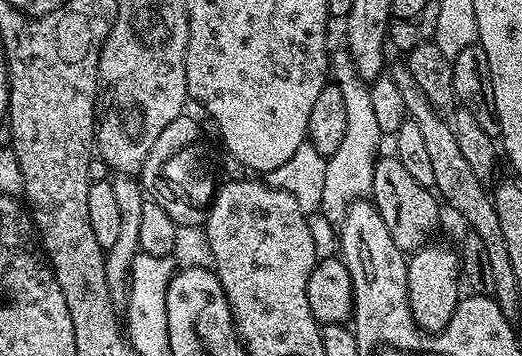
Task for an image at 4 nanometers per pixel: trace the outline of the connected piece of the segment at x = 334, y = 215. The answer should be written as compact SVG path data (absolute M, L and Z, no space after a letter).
M334 49L330 55L330 75L334 85L343 92L343 104L347 107L346 135L339 144L337 152L326 159L326 179L323 180L323 197L320 213L327 220L339 224L345 218L353 202L360 201L371 191L371 180L374 176L374 164L377 159L377 146L383 135L376 123L375 111L372 109L371 94L368 83L358 76L357 68L348 49Z

